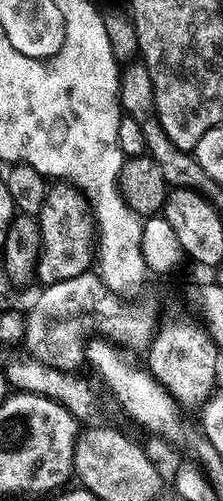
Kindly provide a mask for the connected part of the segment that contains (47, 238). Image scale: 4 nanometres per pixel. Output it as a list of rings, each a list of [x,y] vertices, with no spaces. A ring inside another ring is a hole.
[[[64,180],[49,185],[38,221],[40,260],[36,265],[36,275],[39,281],[42,280],[41,283],[51,284],[70,280],[90,270],[94,262],[94,247],[98,242],[98,231],[88,199],[75,186]]]

